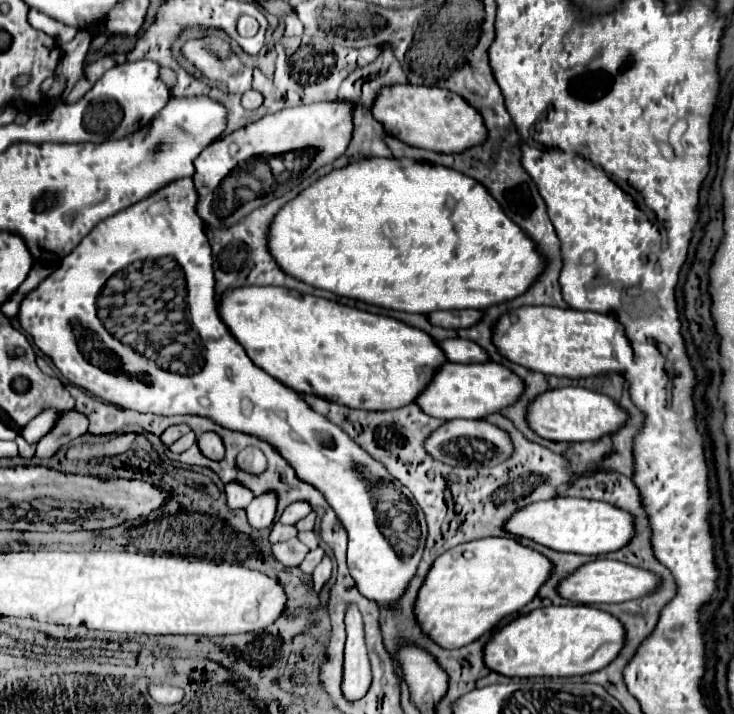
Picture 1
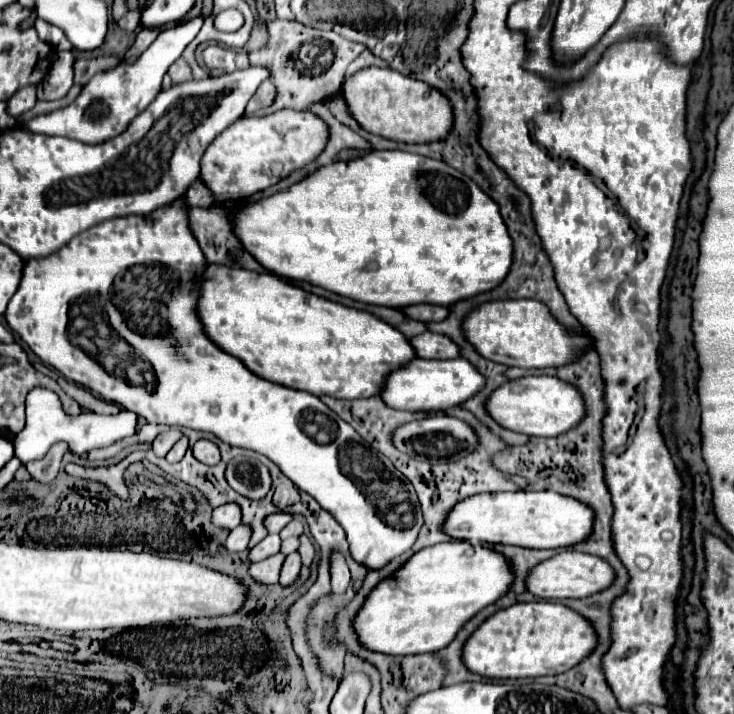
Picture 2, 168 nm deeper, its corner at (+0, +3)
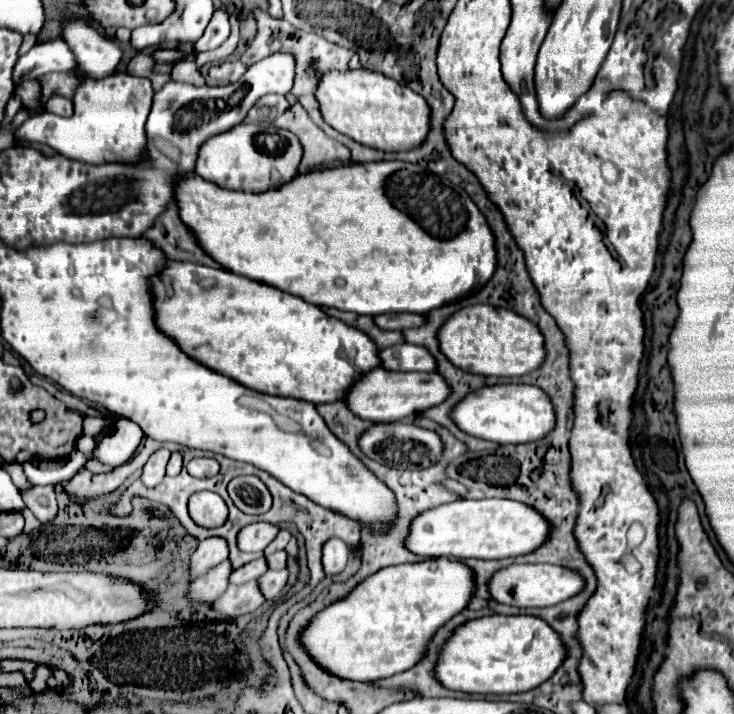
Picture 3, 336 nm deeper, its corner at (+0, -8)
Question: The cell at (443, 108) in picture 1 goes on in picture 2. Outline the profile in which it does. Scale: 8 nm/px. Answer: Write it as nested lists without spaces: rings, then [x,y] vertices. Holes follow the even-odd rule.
[[[376,66],[362,68],[356,74],[352,74],[348,80],[342,82],[340,92],[348,106],[350,116],[370,134],[380,134],[382,138],[396,140],[396,142],[410,142],[410,144],[424,142],[426,144],[432,140],[442,140],[452,130],[452,104],[448,104],[448,98],[440,90],[436,90],[420,80],[402,76],[400,72],[396,72],[392,68],[376,68]]]

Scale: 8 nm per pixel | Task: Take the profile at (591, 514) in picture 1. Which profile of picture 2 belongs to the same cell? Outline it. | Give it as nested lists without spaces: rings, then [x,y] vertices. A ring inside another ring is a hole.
[[[482,492],[458,500],[446,516],[442,524],[442,532],[456,540],[466,542],[480,542],[480,544],[510,544],[522,548],[558,548],[558,546],[572,546],[582,542],[592,532],[592,510],[584,508],[578,500],[568,500],[568,496],[556,496],[554,492]]]

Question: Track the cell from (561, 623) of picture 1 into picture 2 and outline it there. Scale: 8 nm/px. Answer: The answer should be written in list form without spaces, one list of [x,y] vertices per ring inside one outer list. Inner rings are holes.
[[[552,602],[514,604],[488,616],[464,642],[464,666],[486,678],[538,678],[562,674],[596,646],[596,632],[574,610]]]

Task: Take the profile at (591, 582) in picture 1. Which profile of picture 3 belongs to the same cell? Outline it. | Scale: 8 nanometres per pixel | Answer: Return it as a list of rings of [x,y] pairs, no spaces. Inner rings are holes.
[[[510,565],[500,569],[490,581],[490,595],[494,601],[514,605],[514,607],[552,607],[578,595],[586,587],[584,579],[576,575],[576,571],[568,571],[568,567],[556,565]]]

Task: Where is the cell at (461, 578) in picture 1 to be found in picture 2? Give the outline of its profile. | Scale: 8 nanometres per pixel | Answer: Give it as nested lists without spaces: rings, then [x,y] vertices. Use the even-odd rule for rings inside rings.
[[[442,542],[436,546],[422,548],[414,556],[410,556],[392,576],[382,578],[366,596],[362,608],[356,612],[352,626],[358,636],[358,642],[380,654],[388,656],[408,656],[408,654],[426,654],[438,652],[446,648],[456,632],[468,622],[478,610],[488,604],[494,604],[500,596],[508,592],[512,584],[512,572],[508,562],[502,554],[486,548],[486,546],[472,546],[468,542]]]

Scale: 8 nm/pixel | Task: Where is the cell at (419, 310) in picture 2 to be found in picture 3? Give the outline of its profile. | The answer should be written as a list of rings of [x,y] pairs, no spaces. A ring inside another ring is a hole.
[[[388,313],[374,317],[376,325],[380,329],[388,329],[388,331],[404,331],[404,329],[412,329],[412,327],[420,327],[426,323],[426,316],[415,313]]]

